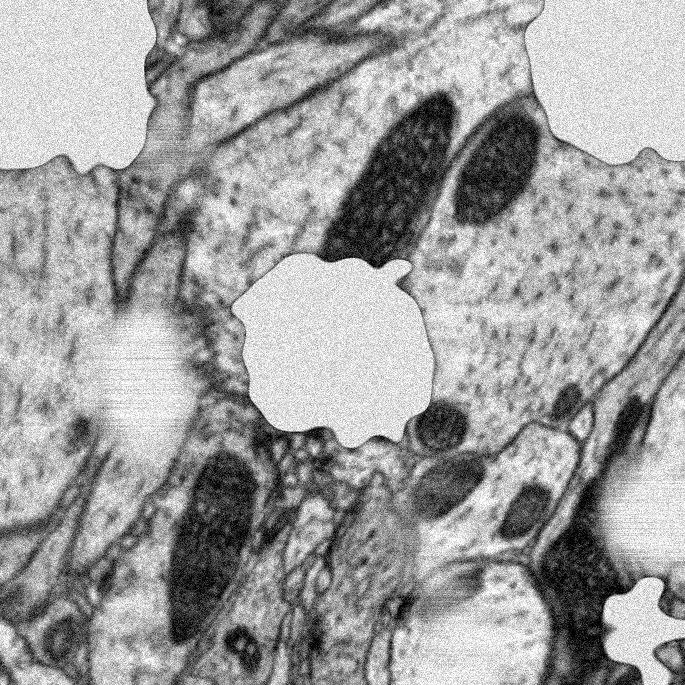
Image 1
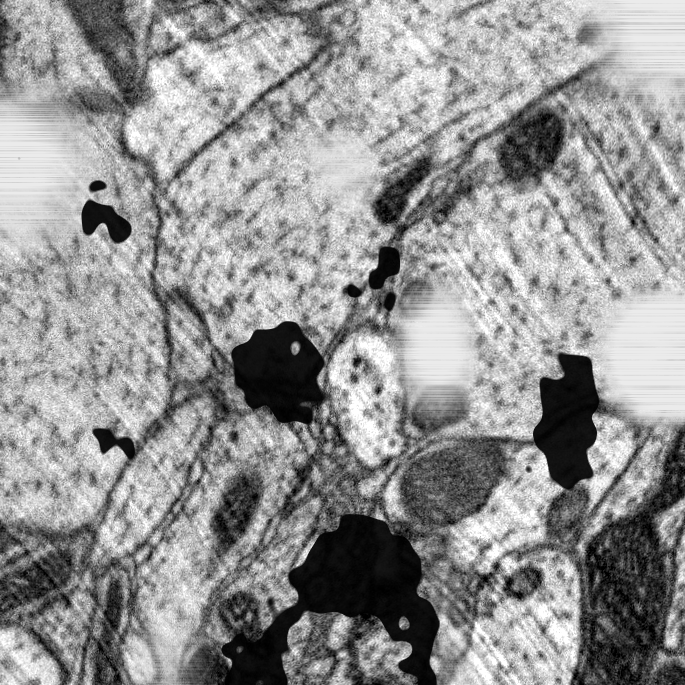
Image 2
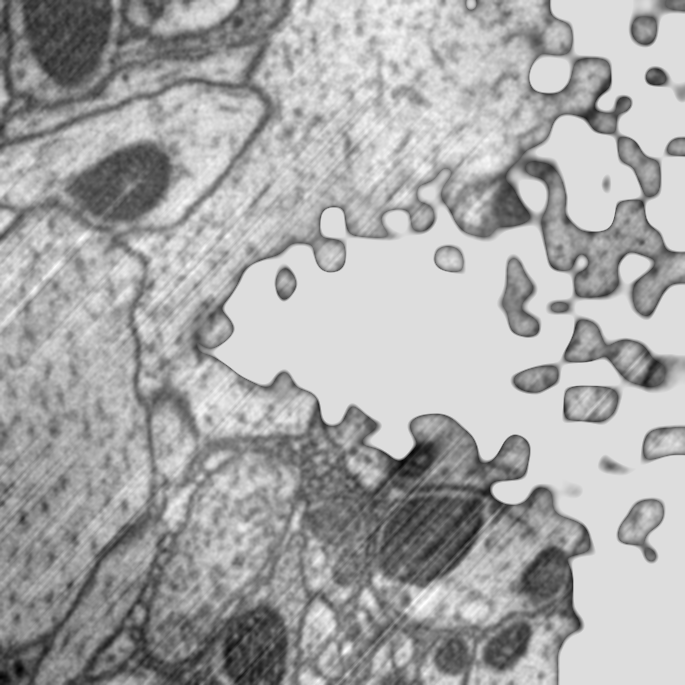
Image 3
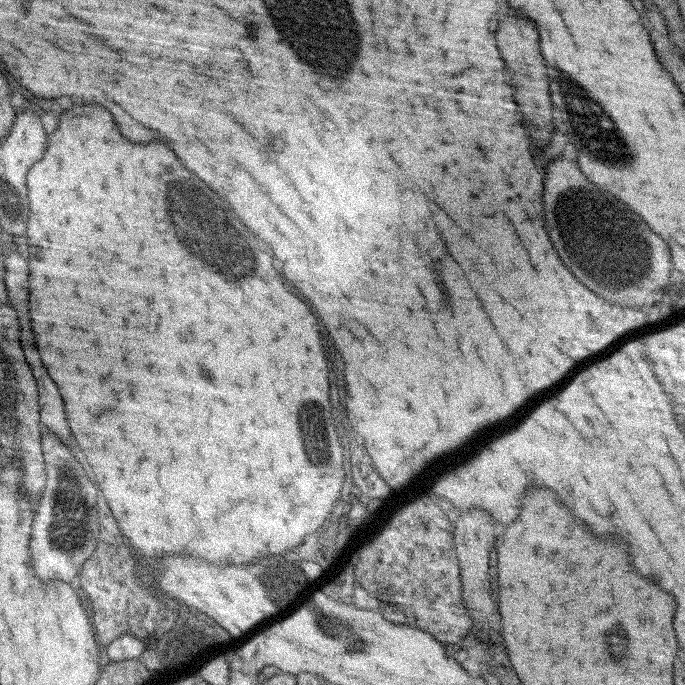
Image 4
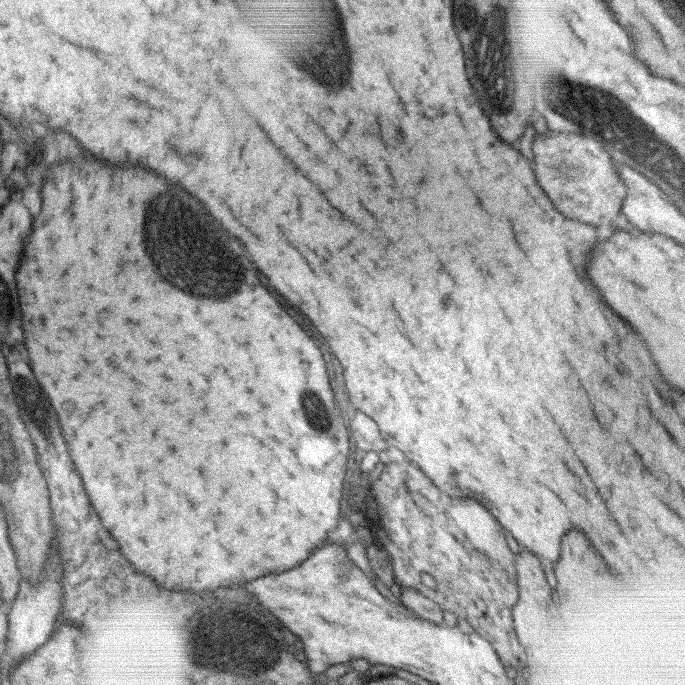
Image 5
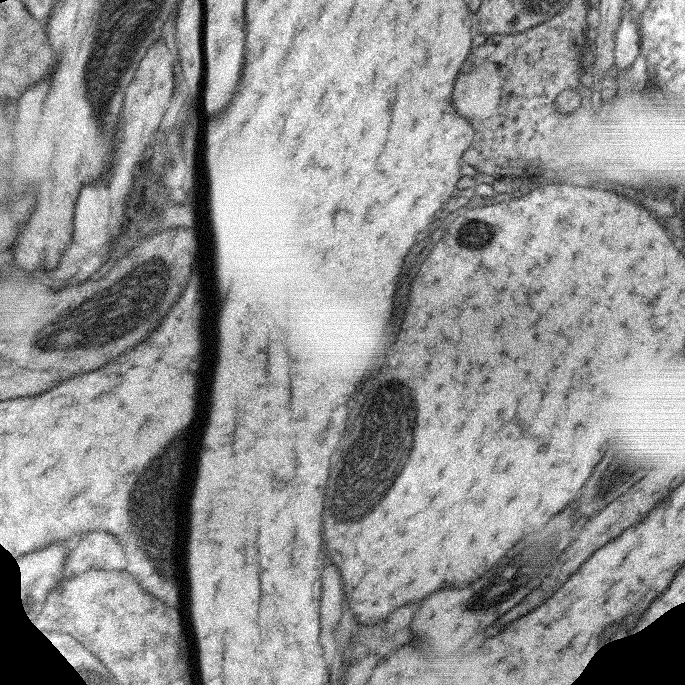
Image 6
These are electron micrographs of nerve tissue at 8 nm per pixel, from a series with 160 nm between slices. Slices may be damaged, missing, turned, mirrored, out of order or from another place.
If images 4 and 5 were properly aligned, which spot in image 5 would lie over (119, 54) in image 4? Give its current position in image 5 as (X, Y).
(97, 61)

